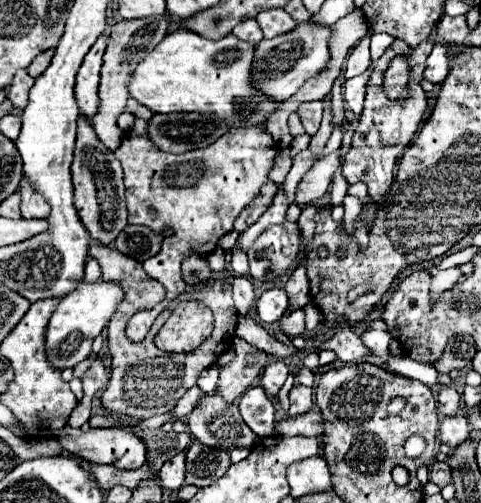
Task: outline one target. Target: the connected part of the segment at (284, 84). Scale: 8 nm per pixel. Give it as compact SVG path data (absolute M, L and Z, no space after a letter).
M313 21L299 23L295 29L281 33L273 39L263 39L257 45L253 73L255 73L255 85L269 97L275 97L277 101L285 101L293 97L303 83L307 83L311 77L317 77L329 63L329 39L331 29Z

